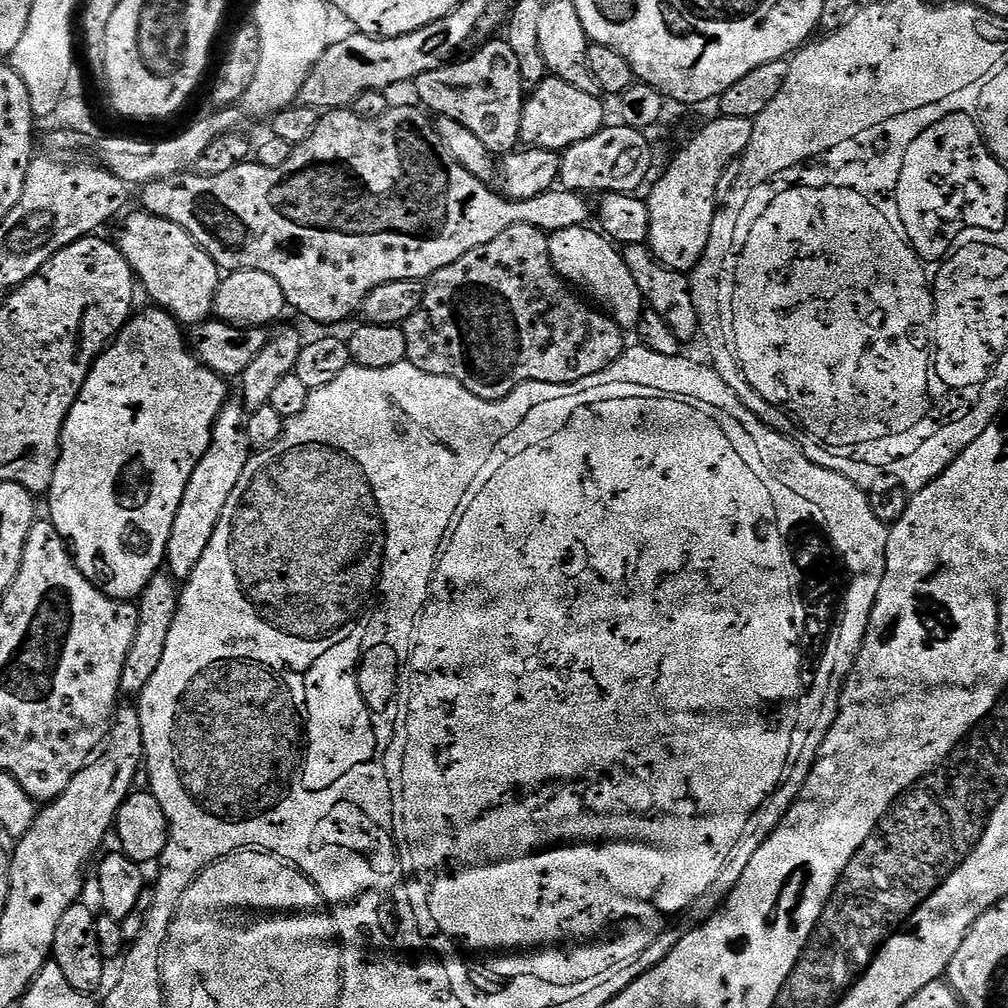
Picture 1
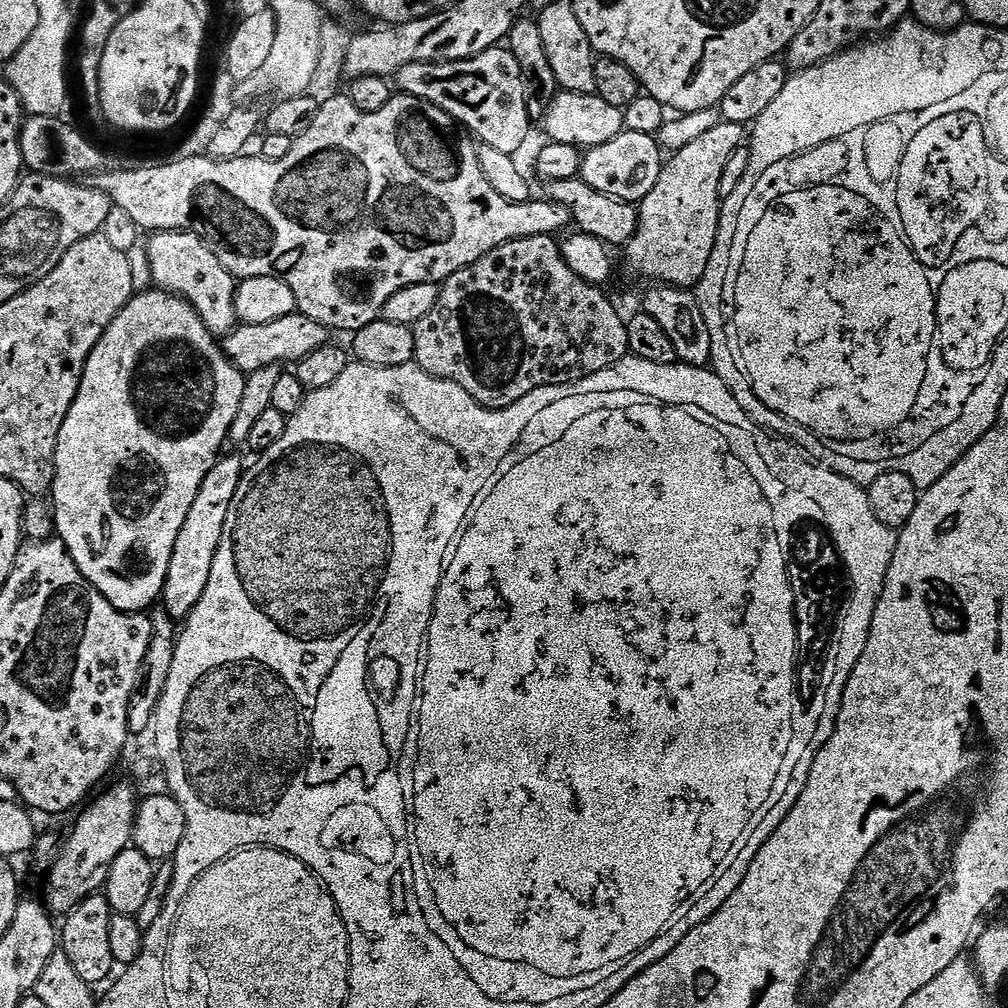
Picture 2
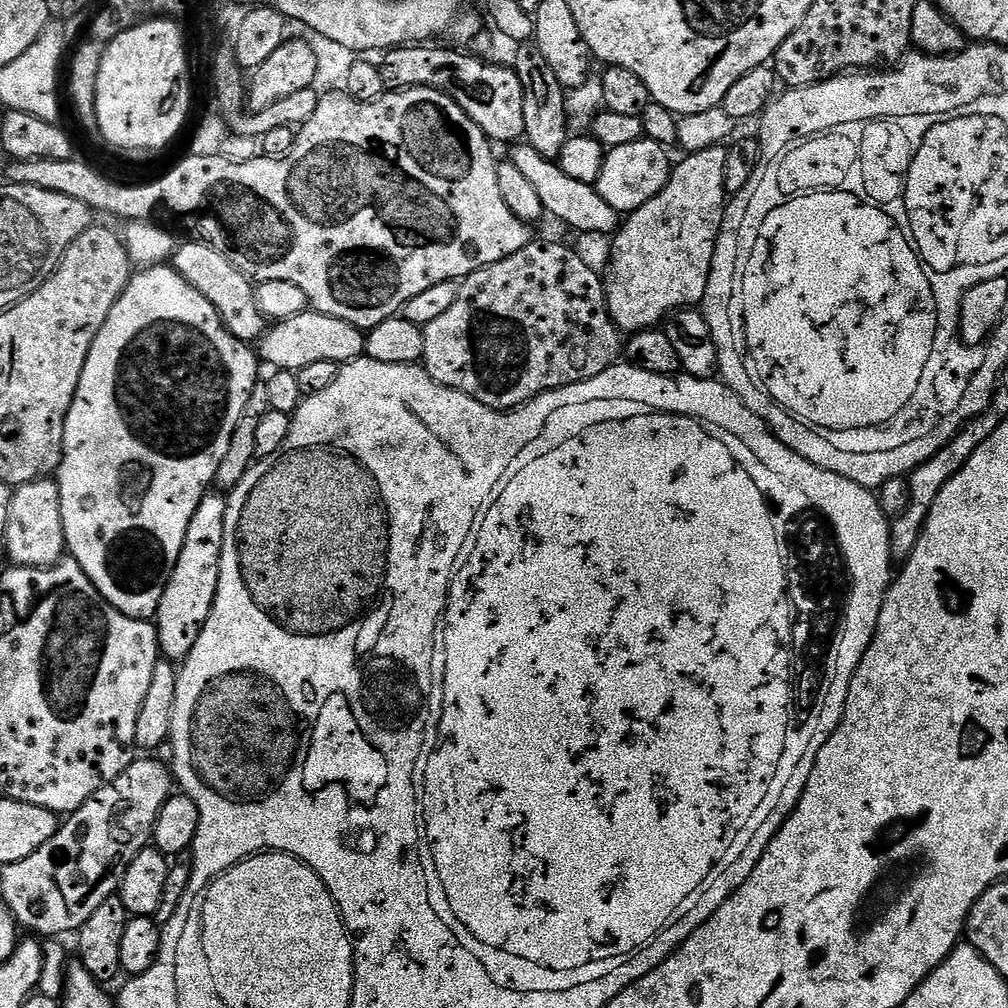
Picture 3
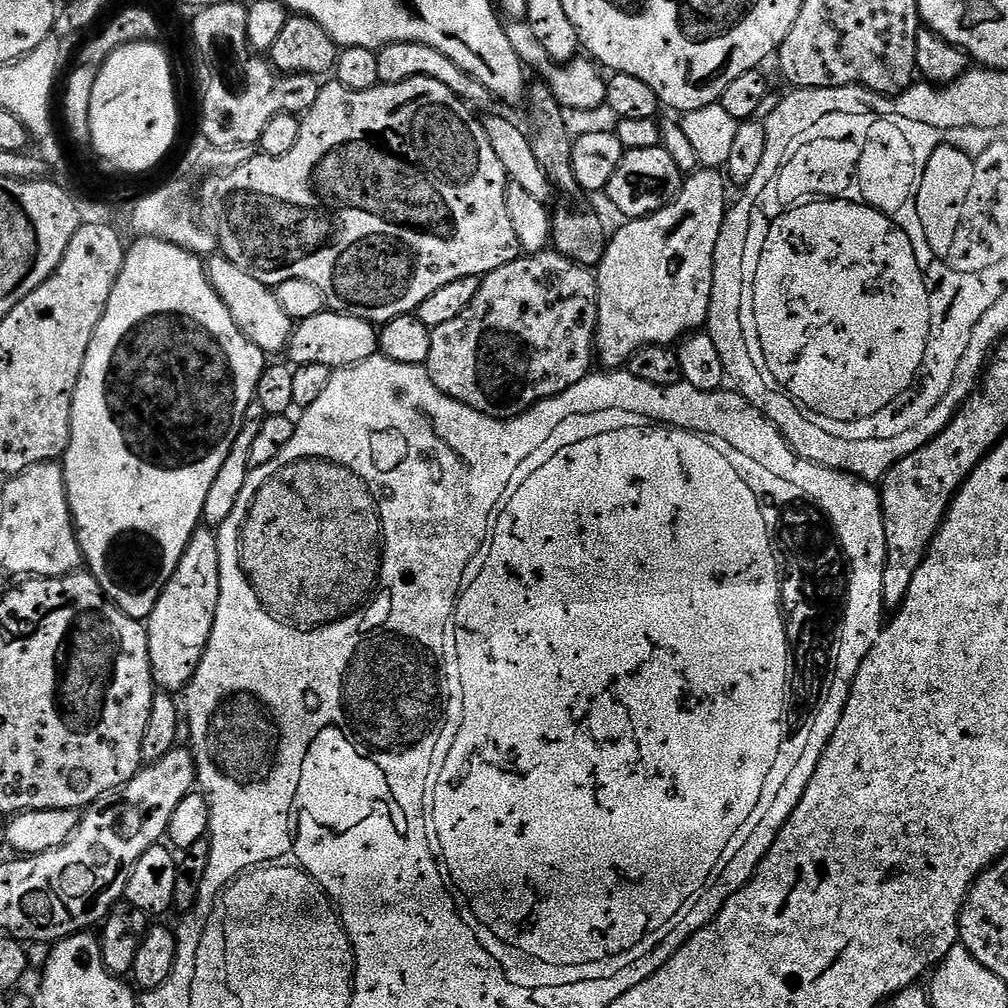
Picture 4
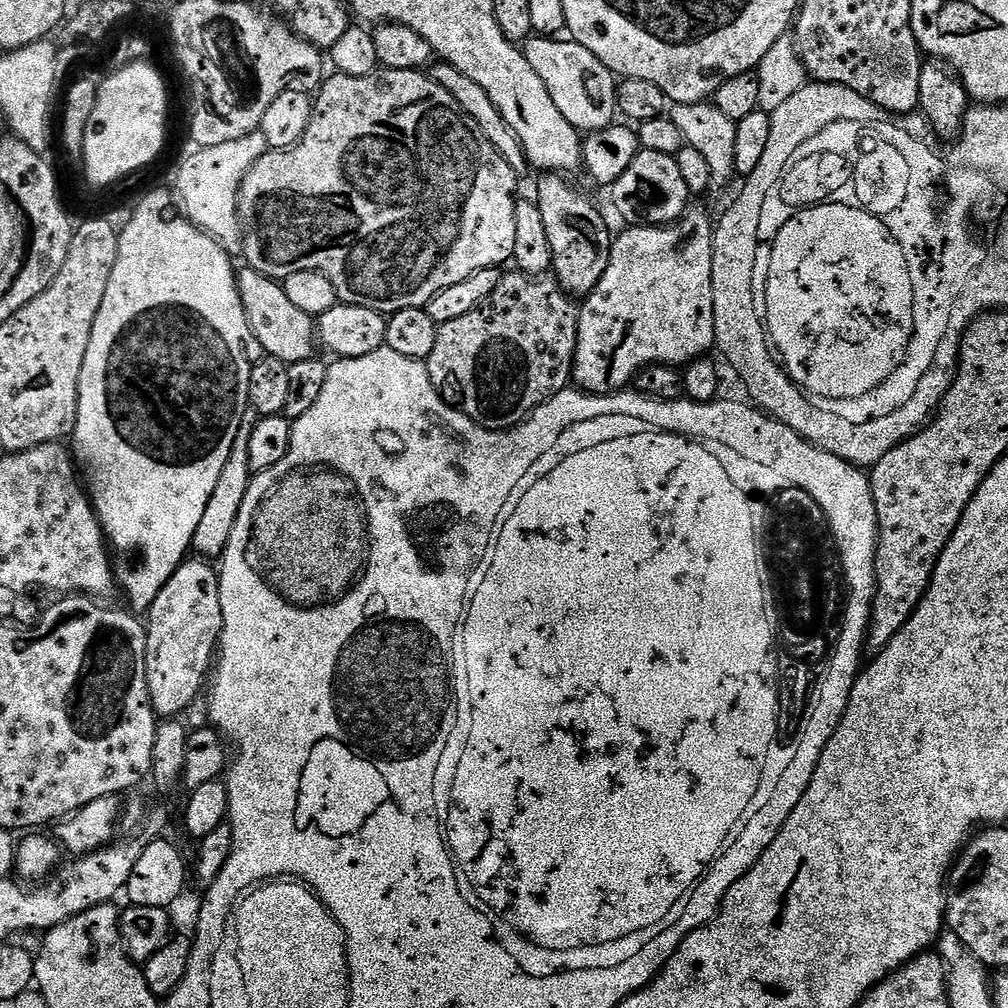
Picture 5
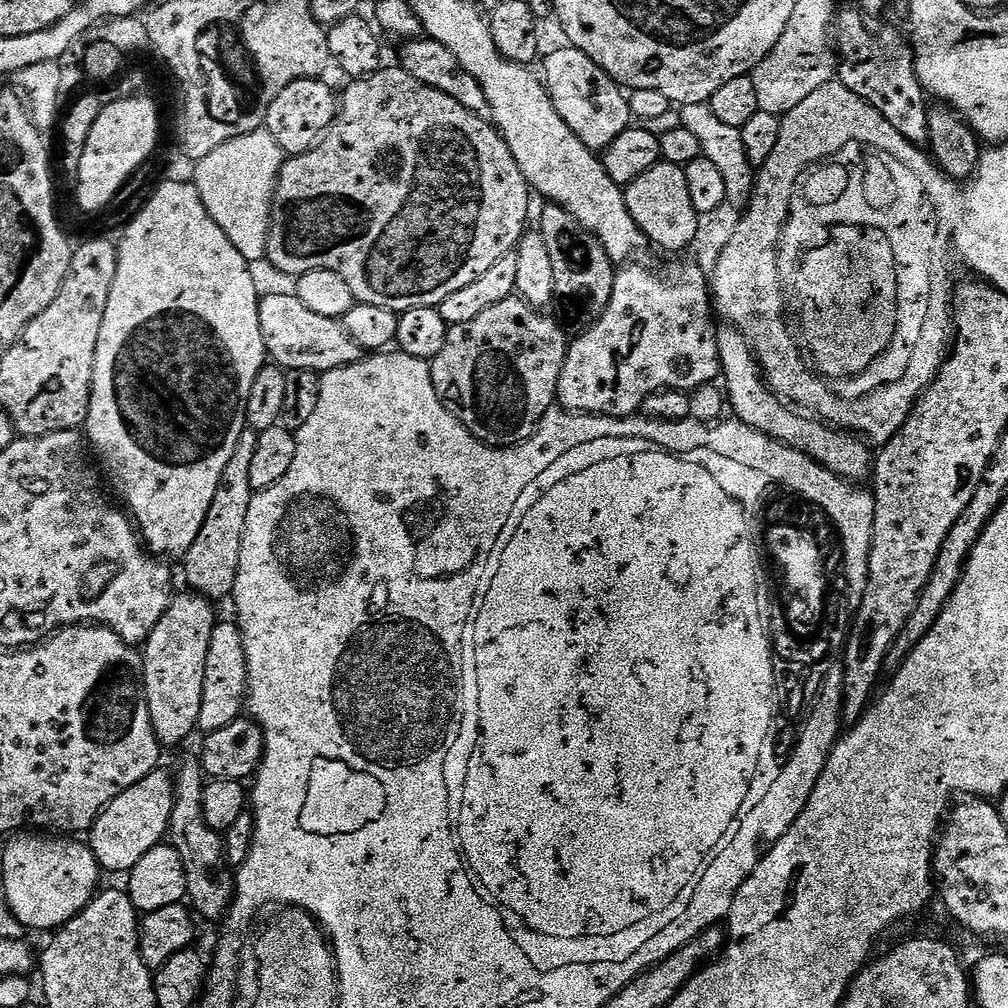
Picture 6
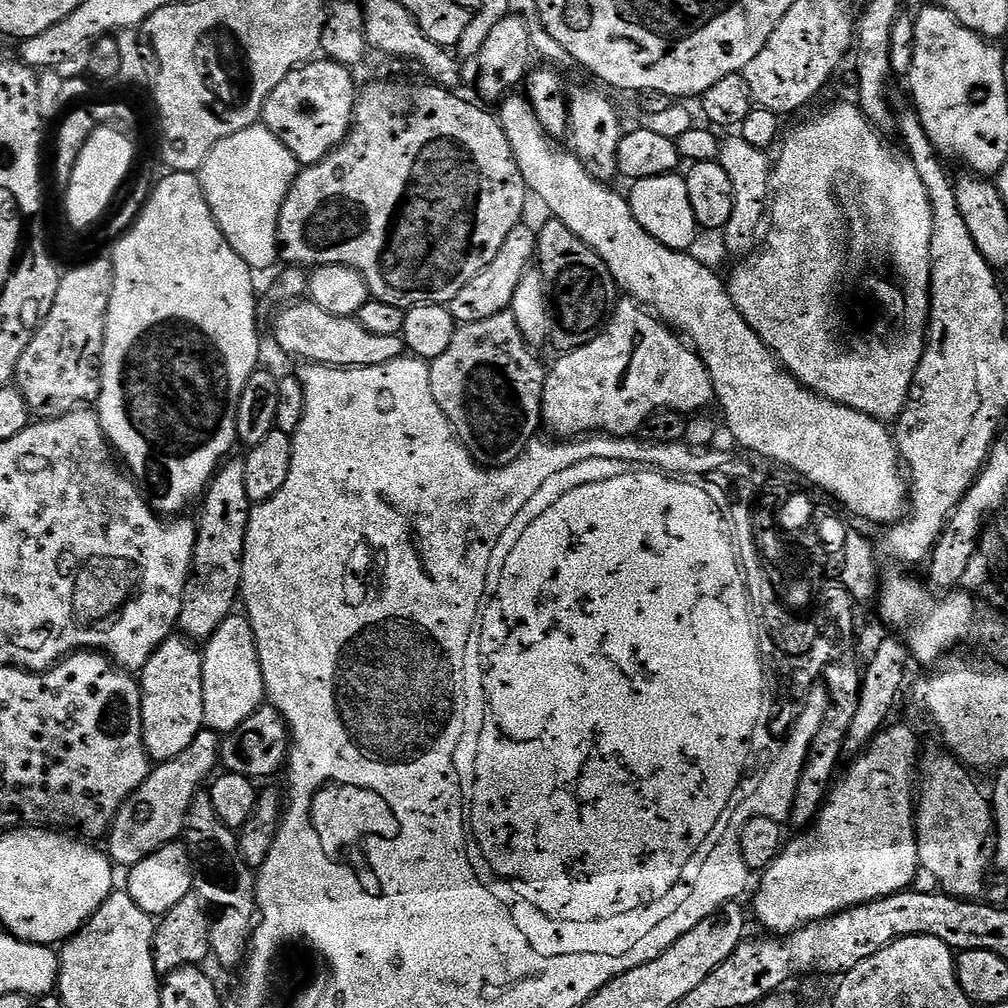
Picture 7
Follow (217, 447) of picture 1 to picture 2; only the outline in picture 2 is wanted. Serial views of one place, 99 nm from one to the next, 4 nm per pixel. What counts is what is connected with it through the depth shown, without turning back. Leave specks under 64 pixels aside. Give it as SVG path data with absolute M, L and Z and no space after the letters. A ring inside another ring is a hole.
M221 455L210 474L206 474L198 490L198 498L194 498L194 506L190 506L186 522L182 522L182 530L178 530L178 542L174 542L174 554L170 554L170 570L166 570L162 597L163 611L169 612L174 618L187 617L192 608L198 606L198 598L202 598L206 582L210 582L210 566L214 566L214 554L222 542L226 514L230 510L230 502L234 502L234 494L244 470L245 465L240 464L238 457Z

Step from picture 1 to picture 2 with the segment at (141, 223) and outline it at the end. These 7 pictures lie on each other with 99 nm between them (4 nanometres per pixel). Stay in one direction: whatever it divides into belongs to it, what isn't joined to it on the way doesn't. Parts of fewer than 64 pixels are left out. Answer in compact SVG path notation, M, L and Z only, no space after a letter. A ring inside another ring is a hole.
M153 232L148 239L148 268L152 271L152 280L157 289L167 290L173 296L187 302L202 318L206 330L210 330L213 336L223 338L236 327L236 286L237 277L218 262L218 258L208 249L208 245L200 240L192 232Z

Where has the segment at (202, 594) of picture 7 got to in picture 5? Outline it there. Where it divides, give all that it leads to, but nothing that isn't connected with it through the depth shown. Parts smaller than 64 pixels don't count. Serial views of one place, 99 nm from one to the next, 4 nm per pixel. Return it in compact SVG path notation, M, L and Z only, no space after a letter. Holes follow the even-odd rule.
M251 410L242 418L238 438L234 438L234 450L230 450L230 458L226 458L226 467L223 468L222 474L218 478L218 486L214 486L214 494L210 494L210 502L206 502L206 511L202 514L202 522L198 522L198 530L194 530L192 548L197 557L223 557L226 544L230 542L230 534L234 531L234 524L238 522L238 512L242 510L242 502L246 499L246 490L254 475L250 470L250 436L257 419L256 413Z

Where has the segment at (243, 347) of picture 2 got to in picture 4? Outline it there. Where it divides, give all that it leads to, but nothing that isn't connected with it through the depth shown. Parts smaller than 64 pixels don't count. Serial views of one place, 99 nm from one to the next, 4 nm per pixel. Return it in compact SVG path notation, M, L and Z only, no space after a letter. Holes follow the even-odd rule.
M325 310L314 314L314 318L299 321L293 327L286 356L289 356L287 359L296 366L317 364L335 370L349 368L358 362L366 362L370 357L377 355L379 347L380 333L377 325L369 320Z

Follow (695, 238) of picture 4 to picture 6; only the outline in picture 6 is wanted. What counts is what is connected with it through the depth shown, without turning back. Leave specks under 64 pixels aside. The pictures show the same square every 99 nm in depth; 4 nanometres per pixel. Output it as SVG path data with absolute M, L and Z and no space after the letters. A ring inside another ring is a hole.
M693 262L672 264L661 276L636 263L629 263L617 271L610 306L606 306L600 320L569 343L562 378L558 378L556 398L559 407L577 414L623 418L637 415L641 402L655 392L673 388L675 392L691 394L703 384L721 379L716 337L718 324L712 321L714 300L710 295L709 277Z

